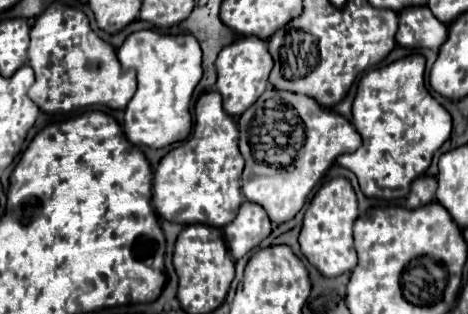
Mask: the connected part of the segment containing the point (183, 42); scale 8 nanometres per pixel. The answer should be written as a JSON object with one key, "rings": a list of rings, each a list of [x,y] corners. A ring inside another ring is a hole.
{"rings":[[[135,31],[117,49],[117,57],[123,67],[137,71],[137,93],[125,107],[123,131],[133,145],[145,145],[151,149],[167,147],[189,135],[191,113],[189,101],[201,71],[201,47],[189,33],[161,35],[155,31]]]}

